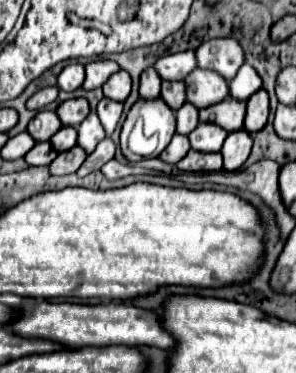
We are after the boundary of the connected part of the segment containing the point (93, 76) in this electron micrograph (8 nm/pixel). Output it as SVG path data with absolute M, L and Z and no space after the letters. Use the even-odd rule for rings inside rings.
M95 60L85 64L85 82L83 88L85 90L93 90L99 88L107 82L107 78L111 74L115 74L119 70L119 64L115 64L113 60Z

